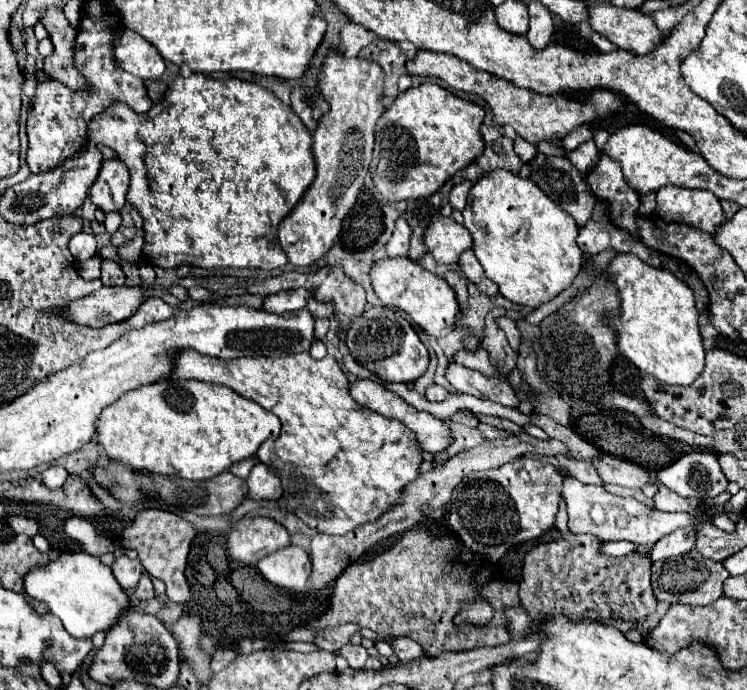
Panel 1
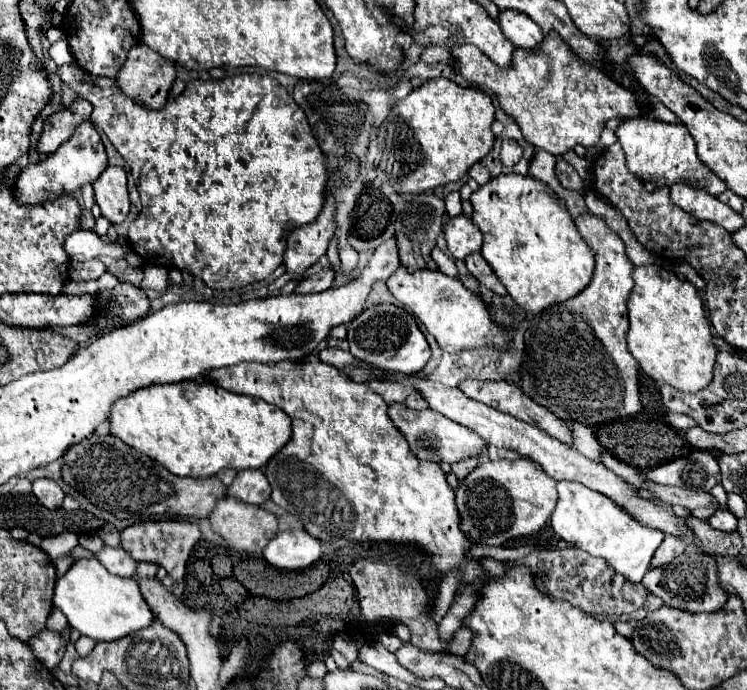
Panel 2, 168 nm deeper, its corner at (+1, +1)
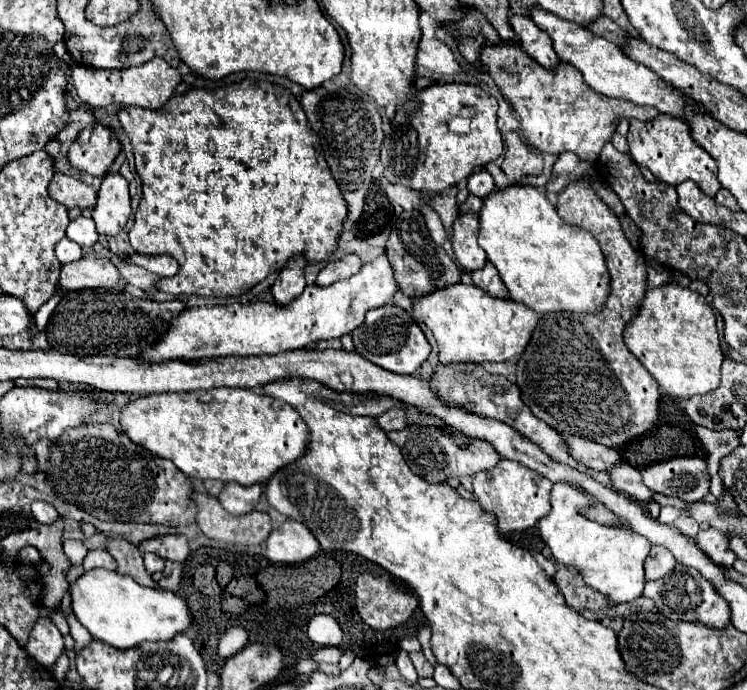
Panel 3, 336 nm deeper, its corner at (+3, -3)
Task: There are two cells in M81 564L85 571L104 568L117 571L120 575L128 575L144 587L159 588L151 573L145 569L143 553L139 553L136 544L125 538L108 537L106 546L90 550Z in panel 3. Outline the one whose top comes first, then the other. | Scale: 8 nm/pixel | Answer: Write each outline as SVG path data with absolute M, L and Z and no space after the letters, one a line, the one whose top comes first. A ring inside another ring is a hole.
M108 537L106 546L108 553L114 557L117 564L117 573L132 577L139 585L158 589L158 583L152 579L151 573L145 569L143 553L139 553L136 544L125 538Z
M98 547L94 550L90 550L86 557L83 559L83 563L81 563L85 571L89 569L97 569L104 568L110 571L117 571L116 560L110 553L108 553L107 549L104 547Z

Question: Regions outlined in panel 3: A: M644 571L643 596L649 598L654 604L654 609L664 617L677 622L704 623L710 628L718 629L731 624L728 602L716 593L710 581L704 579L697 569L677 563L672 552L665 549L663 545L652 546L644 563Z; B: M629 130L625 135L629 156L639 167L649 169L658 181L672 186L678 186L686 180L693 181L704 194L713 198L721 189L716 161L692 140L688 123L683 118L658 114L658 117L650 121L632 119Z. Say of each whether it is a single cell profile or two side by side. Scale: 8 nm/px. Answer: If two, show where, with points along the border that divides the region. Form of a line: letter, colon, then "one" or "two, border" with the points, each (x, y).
A: two, border (677, 564), (662, 578), (645, 581)
B: one

